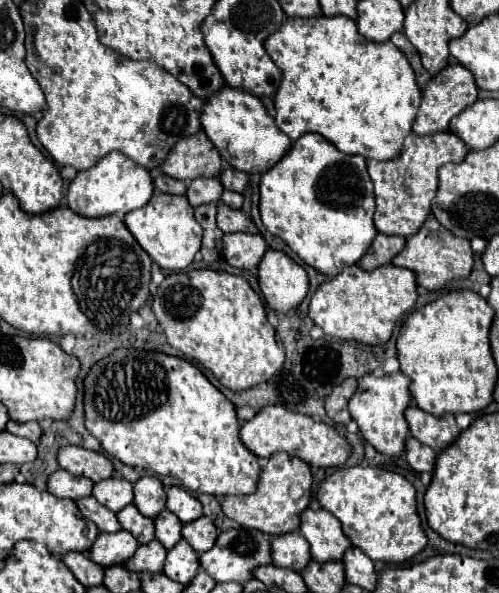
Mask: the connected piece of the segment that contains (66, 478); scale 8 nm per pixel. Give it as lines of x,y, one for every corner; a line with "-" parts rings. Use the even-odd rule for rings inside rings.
59,469
57,473
53,473
49,477
49,493
53,493
55,497
65,497
65,499
83,499
89,497
93,493
93,481
87,477
75,477
63,469

